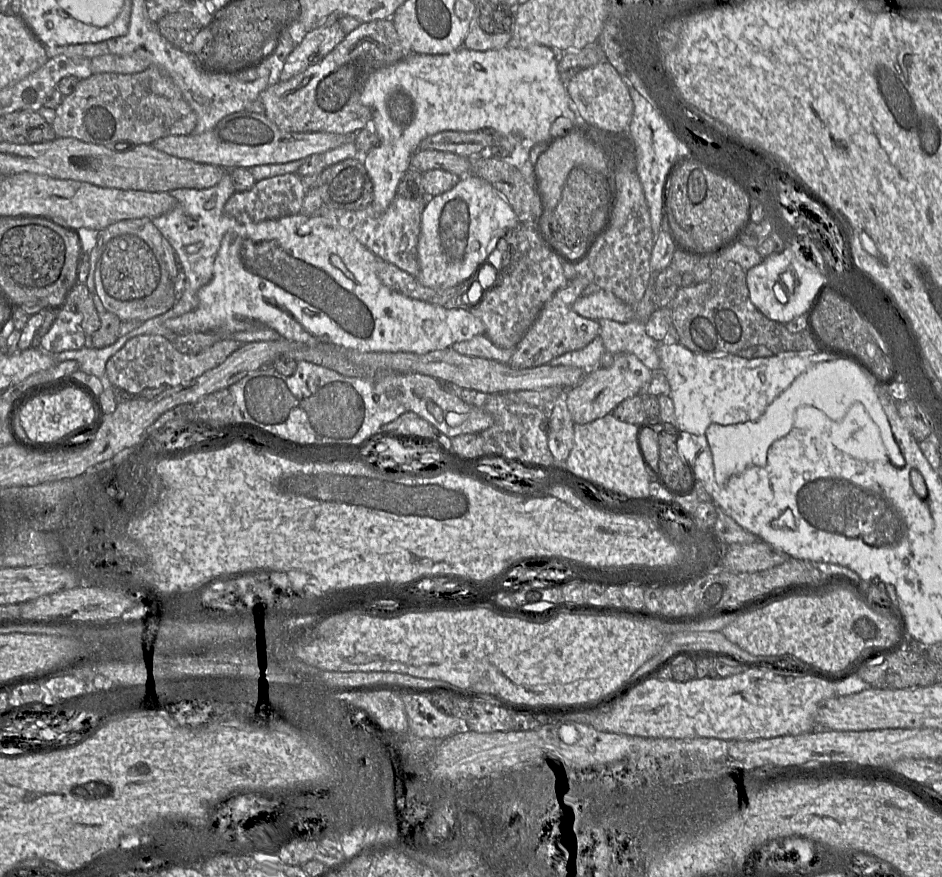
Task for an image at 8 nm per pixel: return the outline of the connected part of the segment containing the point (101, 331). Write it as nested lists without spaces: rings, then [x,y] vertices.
[[[89,271],[89,275],[85,282],[91,296],[93,303],[99,314],[101,325],[99,329],[92,335],[92,347],[105,348],[112,345],[120,337],[121,320],[112,312],[107,310],[100,300],[94,284],[94,272]]]

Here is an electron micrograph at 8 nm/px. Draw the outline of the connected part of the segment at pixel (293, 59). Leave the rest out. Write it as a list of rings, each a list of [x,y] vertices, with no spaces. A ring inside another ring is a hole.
[[[338,20],[305,33],[287,57],[280,71],[280,80],[288,80],[321,61],[344,37],[345,34]]]

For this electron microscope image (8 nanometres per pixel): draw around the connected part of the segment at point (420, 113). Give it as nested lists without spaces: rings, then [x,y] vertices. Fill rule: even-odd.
[[[533,45],[527,48],[507,46],[501,49],[488,51],[474,51],[465,46],[461,46],[459,49],[449,54],[431,55],[411,53],[404,60],[370,71],[363,83],[360,99],[361,102],[372,111],[372,121],[370,126],[378,136],[378,144],[370,149],[363,158],[364,166],[373,184],[372,207],[377,214],[384,213],[397,196],[398,185],[405,171],[410,168],[412,155],[422,140],[428,136],[442,131],[471,132],[483,129],[494,129],[501,134],[515,134],[519,136],[522,140],[519,145],[527,144],[534,146],[539,143],[549,143],[575,129],[580,129],[585,132],[593,129],[593,127],[588,126],[584,122],[576,111],[575,104],[567,92],[566,83],[562,80],[559,73],[558,54],[554,52],[553,49],[541,45]]]

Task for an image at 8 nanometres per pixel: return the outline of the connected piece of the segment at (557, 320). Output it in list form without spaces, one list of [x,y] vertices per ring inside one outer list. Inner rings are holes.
[[[588,258],[574,265],[576,275],[573,280],[558,290],[543,306],[533,325],[515,346],[509,365],[515,368],[531,368],[545,364],[567,352],[584,348],[600,335],[597,320],[583,317],[572,308],[573,303],[582,295],[599,289]]]

